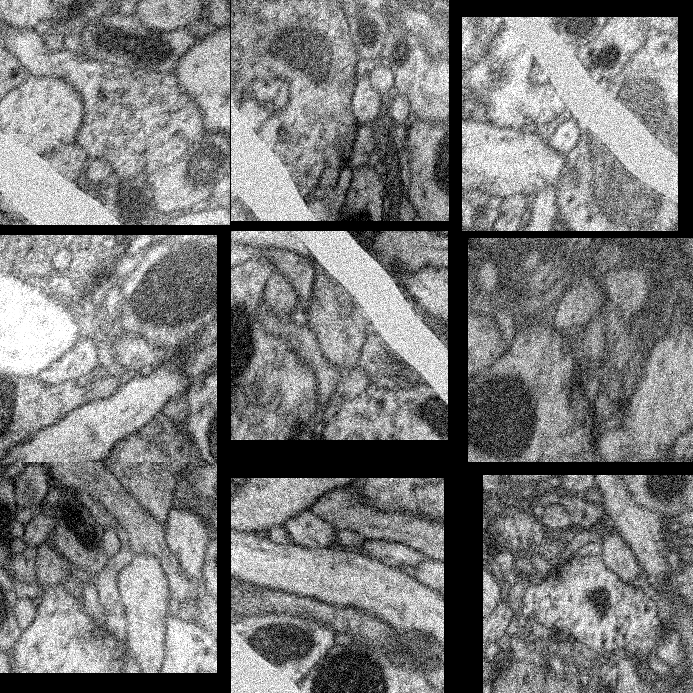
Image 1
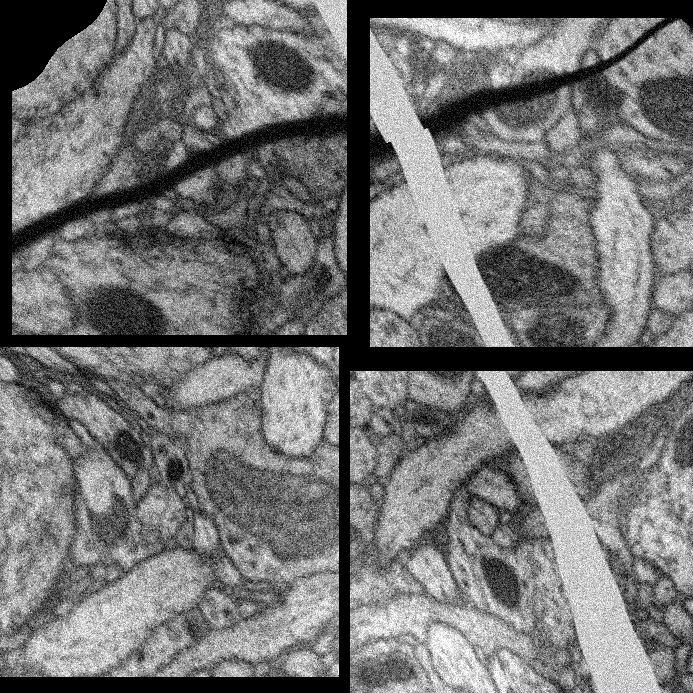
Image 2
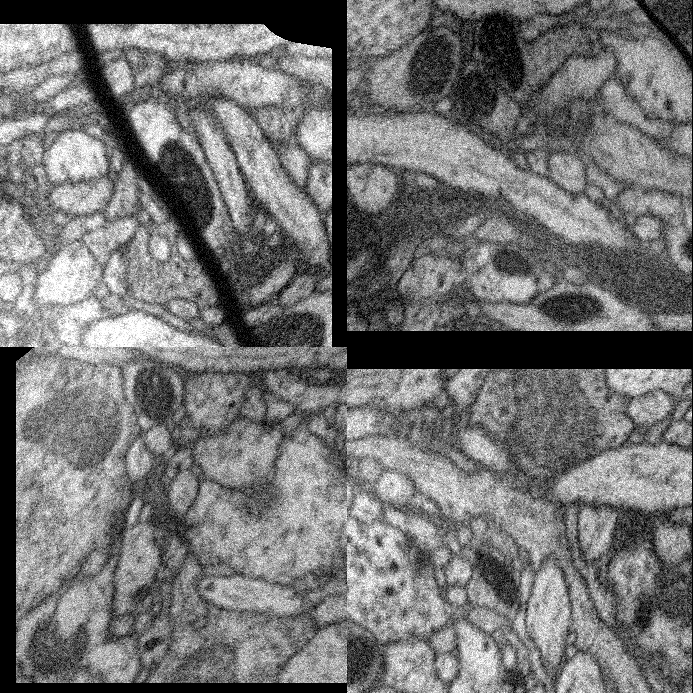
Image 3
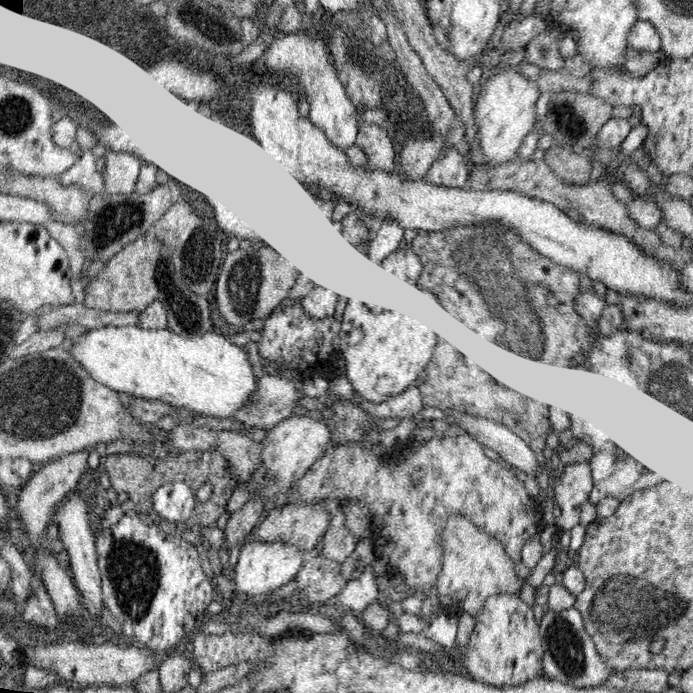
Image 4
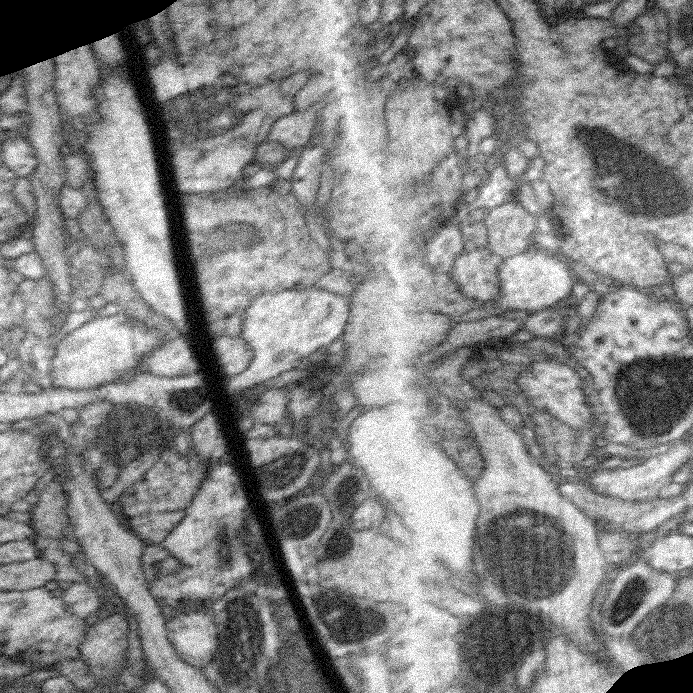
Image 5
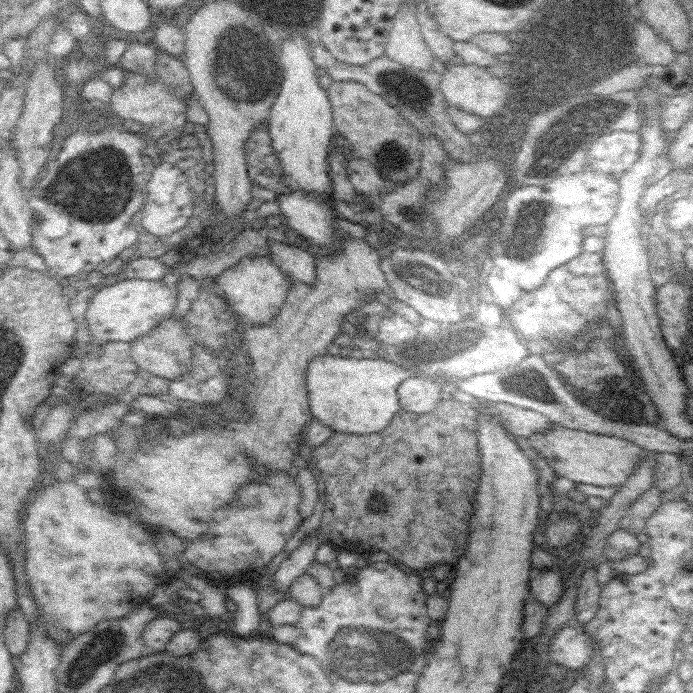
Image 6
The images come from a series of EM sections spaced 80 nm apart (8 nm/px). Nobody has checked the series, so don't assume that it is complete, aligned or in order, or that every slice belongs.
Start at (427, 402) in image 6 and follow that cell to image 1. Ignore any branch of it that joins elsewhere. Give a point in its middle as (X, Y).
(61, 166)

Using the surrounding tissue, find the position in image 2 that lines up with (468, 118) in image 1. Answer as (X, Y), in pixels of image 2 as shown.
(112, 577)

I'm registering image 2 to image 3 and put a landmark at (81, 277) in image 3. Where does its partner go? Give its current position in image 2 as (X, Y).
(303, 228)

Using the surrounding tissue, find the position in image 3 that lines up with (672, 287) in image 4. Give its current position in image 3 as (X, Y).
(373, 414)

